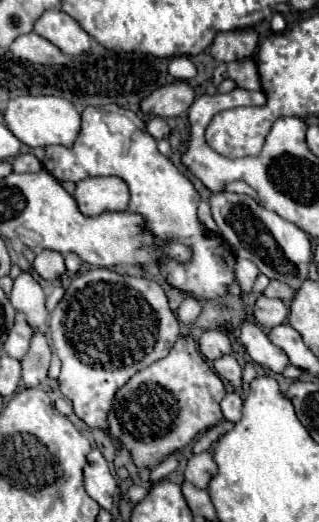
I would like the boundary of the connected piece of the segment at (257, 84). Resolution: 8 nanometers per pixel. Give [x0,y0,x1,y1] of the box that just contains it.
[213,60,261,90]

